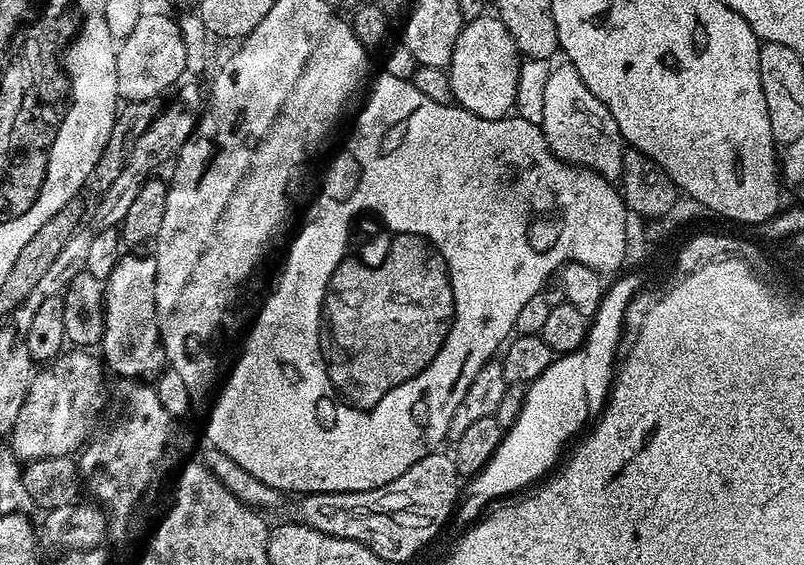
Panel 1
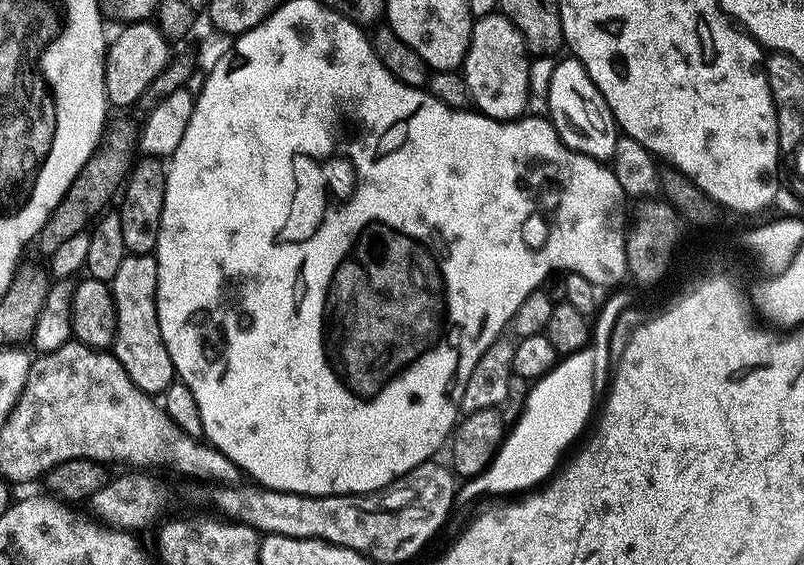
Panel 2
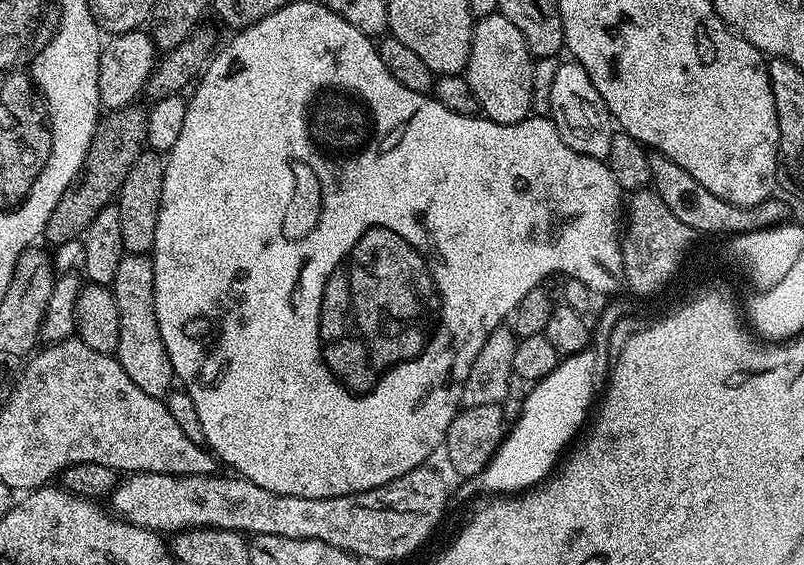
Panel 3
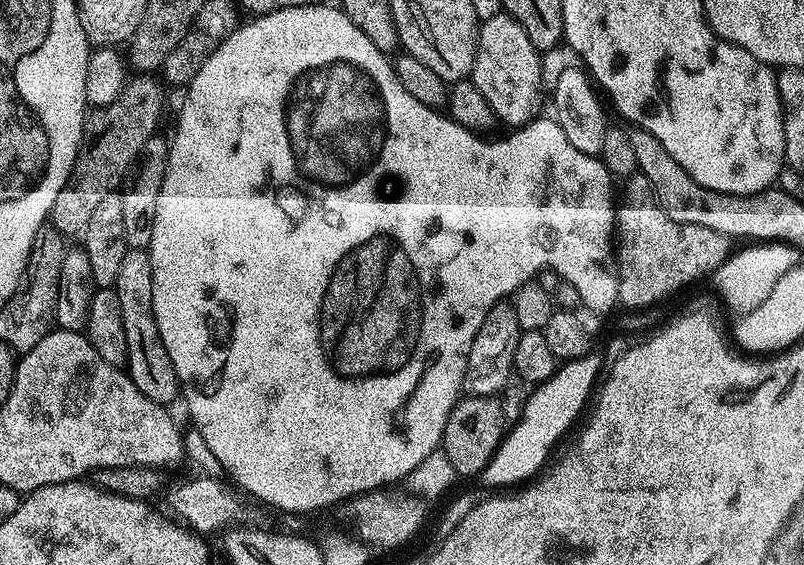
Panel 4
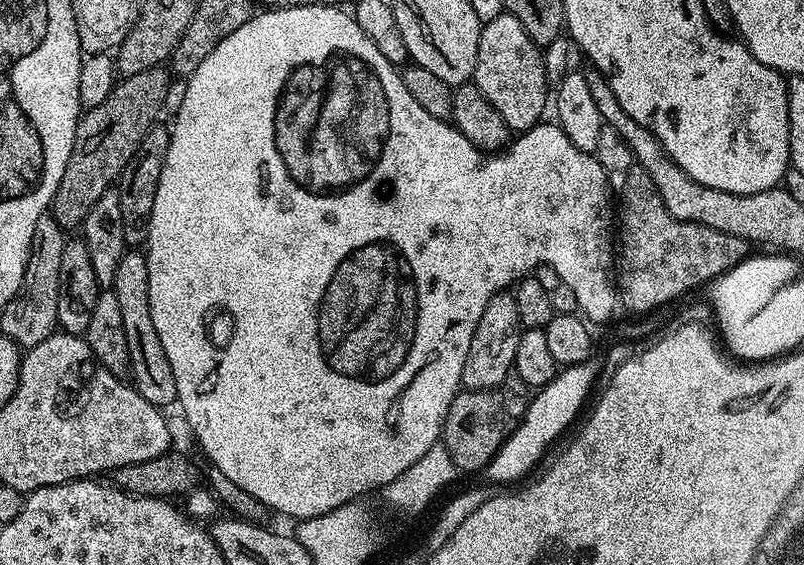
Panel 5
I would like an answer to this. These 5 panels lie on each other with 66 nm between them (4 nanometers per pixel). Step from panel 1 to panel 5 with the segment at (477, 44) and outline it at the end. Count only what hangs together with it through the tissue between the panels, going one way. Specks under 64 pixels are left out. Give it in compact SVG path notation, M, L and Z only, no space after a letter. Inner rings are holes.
M510 14L494 18L494 22L483 25L480 30L480 41L478 42L478 58L476 59L476 74L474 82L482 90L484 97L502 114L502 118L508 124L513 133L527 132L529 128L536 127L541 123L544 107L550 104L550 85L544 73L544 57L541 49L522 30L522 22Z

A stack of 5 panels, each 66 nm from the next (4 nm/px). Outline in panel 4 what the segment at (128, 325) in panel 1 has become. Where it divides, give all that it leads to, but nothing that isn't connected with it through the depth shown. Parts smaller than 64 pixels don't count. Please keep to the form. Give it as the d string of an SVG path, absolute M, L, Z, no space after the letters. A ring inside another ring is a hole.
M142 248L128 251L122 258L122 267L114 285L118 294L118 303L122 305L122 327L126 329L126 371L128 376L156 404L171 405L171 400L181 395L180 379L174 374L174 362L166 354L162 343L162 334L158 334L158 322L154 318L154 274L152 259Z

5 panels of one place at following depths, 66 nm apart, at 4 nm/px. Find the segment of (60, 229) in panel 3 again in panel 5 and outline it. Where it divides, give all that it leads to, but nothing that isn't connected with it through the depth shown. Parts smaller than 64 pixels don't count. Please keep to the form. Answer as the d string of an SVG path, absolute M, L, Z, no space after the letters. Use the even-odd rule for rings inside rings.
M164 66L123 77L104 102L81 115L70 162L66 162L62 182L50 205L50 215L61 228L79 229L94 202L98 202L98 198L119 181L126 162L130 162L134 150L138 150L138 142L142 142L153 124L157 123L159 116L156 115L163 110L164 99L168 96L168 80L170 72Z

